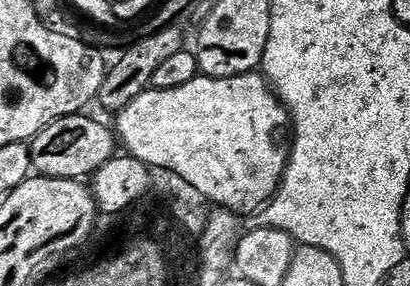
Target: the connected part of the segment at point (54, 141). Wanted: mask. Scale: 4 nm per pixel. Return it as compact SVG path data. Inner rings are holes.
M88 113L72 114L52 122L31 139L29 151L33 169L43 178L92 179L118 153L119 139L97 118L88 118Z

